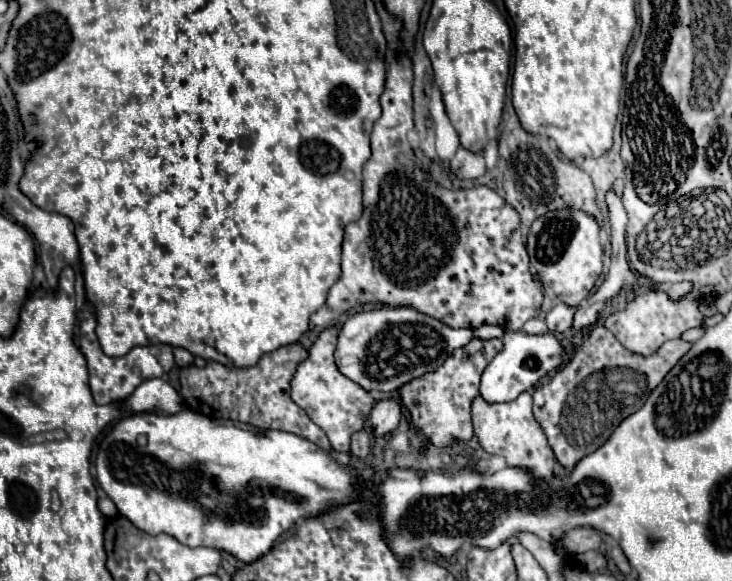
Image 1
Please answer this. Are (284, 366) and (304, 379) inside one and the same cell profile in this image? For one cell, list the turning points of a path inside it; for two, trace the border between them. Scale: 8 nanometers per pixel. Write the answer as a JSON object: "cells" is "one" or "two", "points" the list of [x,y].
{"cells":"two","points":[[308,349],[308,358],[298,365],[296,374],[292,379],[290,395],[294,403],[304,409],[305,414],[326,433],[332,444],[333,453]]}

